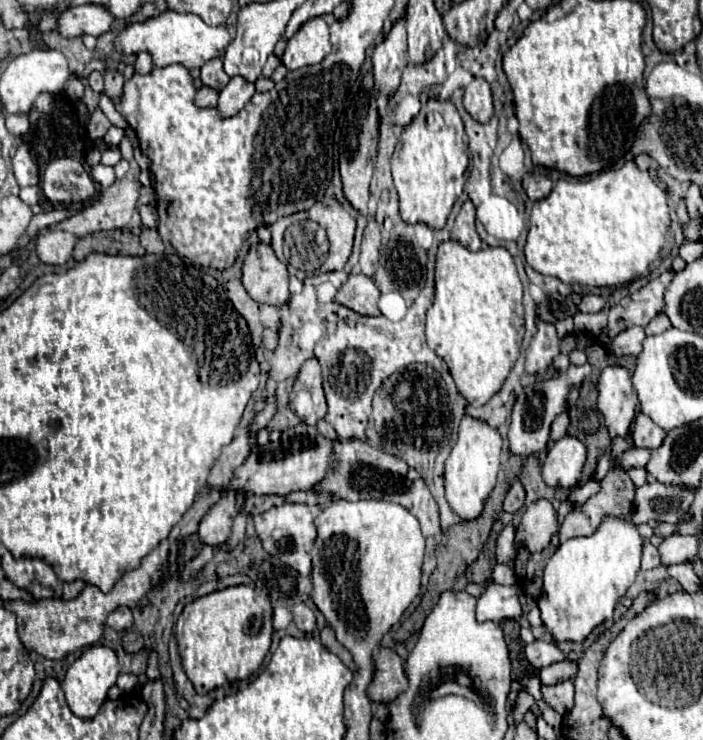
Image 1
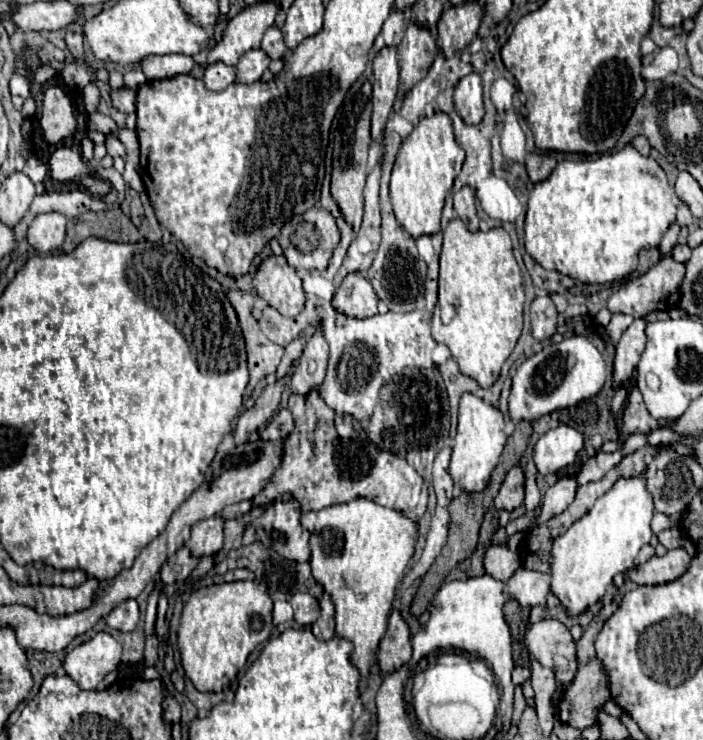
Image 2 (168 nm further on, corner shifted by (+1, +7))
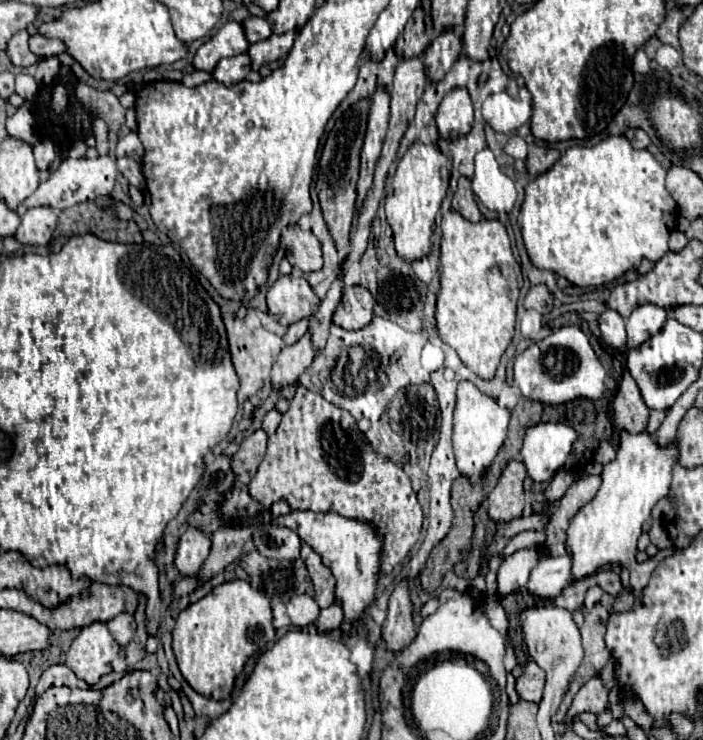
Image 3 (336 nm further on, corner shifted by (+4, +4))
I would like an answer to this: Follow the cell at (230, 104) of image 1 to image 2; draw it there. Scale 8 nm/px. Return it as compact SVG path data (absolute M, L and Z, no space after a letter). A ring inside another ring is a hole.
M258 48L258 50L252 50L252 52L246 52L240 62L238 62L238 76L236 76L236 82L242 82L242 84L250 84L250 82L256 82L260 80L262 72L268 68L270 64L270 58L268 54Z

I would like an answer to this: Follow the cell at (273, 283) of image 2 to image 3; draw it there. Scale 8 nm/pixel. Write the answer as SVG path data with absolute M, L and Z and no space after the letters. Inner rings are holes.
M279 275L279 279L267 291L269 315L281 325L293 325L303 317L313 315L319 305L319 297L303 277Z

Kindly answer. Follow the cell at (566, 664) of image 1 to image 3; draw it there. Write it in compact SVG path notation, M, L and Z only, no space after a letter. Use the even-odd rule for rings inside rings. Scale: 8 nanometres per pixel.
M529 661L523 669L523 675L517 679L517 693L521 699L529 703L539 703L543 695L543 685L545 685L545 673L537 663Z

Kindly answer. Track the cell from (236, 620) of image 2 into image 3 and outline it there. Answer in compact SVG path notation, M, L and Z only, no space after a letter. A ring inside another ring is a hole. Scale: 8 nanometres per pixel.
M241 579L223 583L203 599L191 603L179 613L173 629L173 651L185 681L199 695L227 699L245 661L275 639L271 621L269 599Z

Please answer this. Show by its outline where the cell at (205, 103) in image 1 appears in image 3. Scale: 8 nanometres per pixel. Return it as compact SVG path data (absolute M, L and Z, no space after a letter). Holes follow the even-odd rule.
M243 53L243 55L229 57L229 59L221 59L217 63L217 67L211 71L211 77L217 83L229 87L229 85L243 81L249 71L251 71L251 61L249 61L249 55Z

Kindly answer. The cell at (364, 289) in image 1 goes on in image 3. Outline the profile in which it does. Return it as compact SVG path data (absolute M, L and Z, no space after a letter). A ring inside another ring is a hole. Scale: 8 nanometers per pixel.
M349 285L343 289L341 303L335 309L333 323L343 329L361 329L373 319L375 299L369 289L361 285Z

